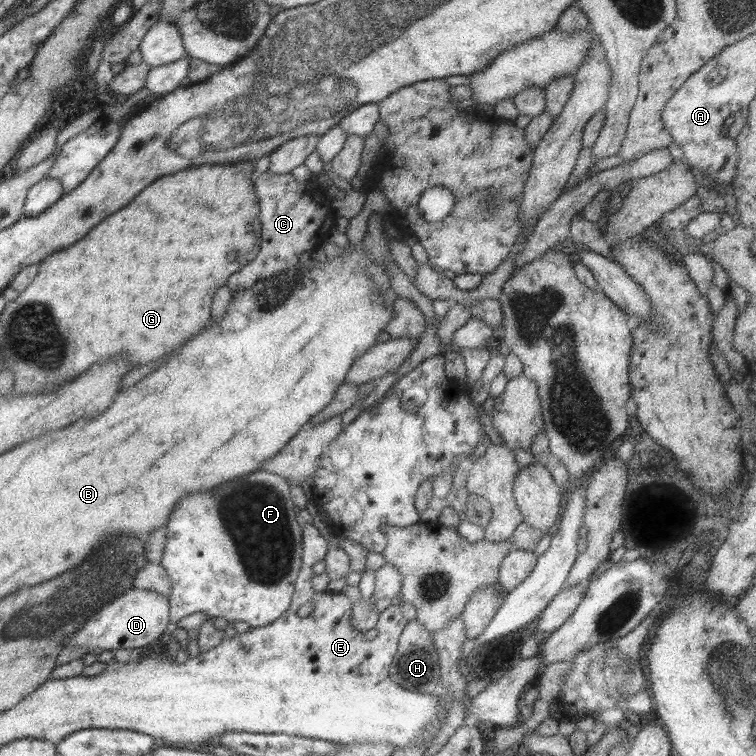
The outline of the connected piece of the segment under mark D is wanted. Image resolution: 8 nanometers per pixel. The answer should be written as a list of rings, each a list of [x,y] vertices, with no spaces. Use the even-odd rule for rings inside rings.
[[[129,588],[127,592],[107,600],[95,609],[69,638],[64,638],[62,648],[70,644],[87,647],[89,652],[117,650],[118,648],[138,648],[155,642],[168,623],[168,600],[152,590]]]

